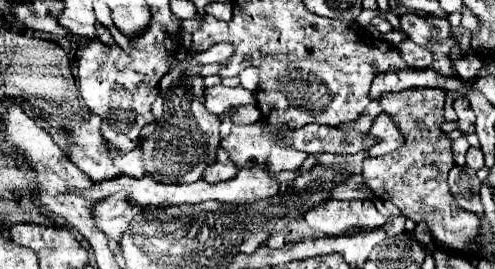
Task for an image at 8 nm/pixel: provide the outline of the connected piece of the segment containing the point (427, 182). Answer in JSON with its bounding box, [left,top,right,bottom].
[363,88,479,250]

